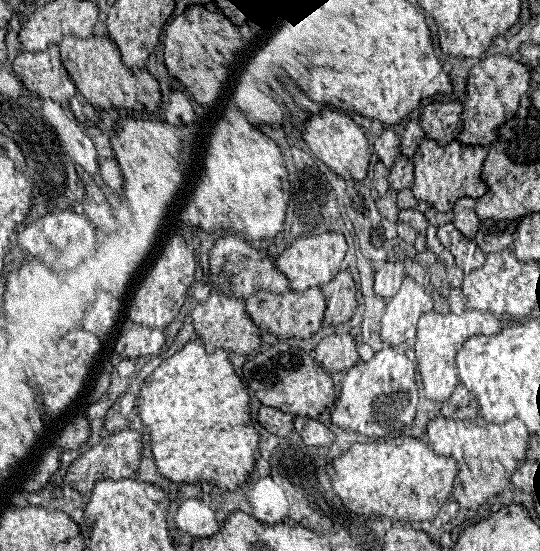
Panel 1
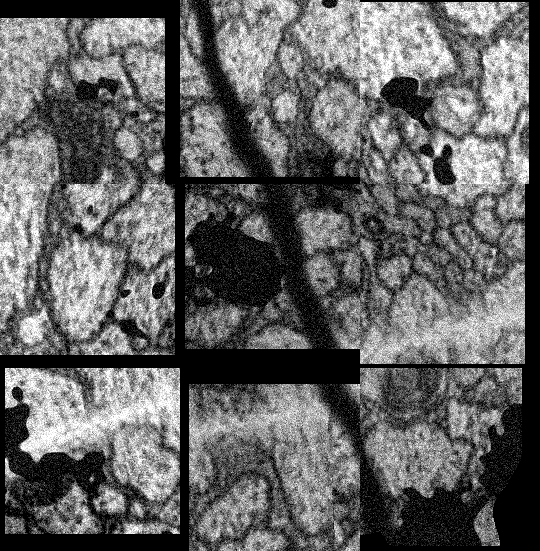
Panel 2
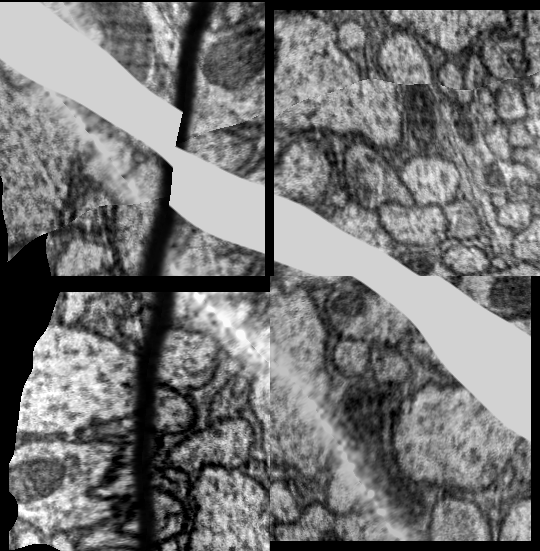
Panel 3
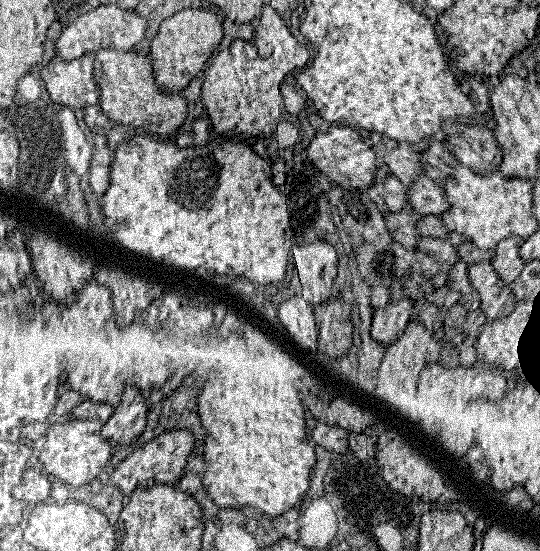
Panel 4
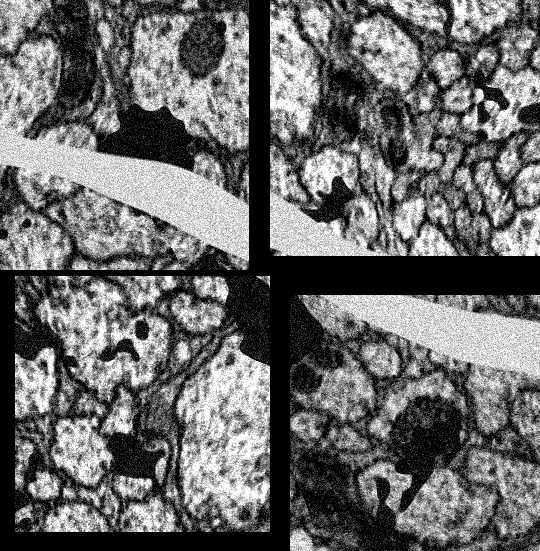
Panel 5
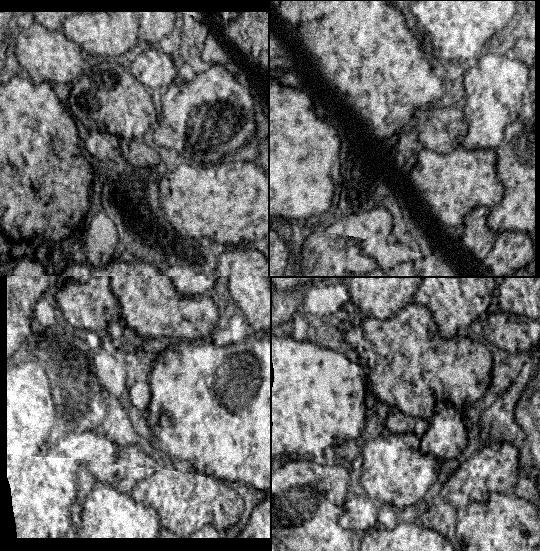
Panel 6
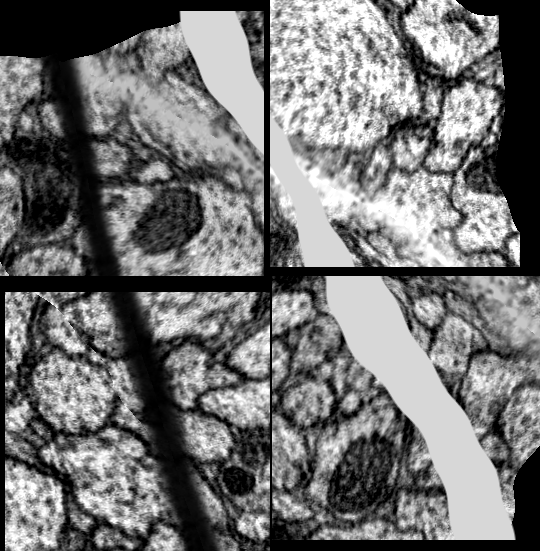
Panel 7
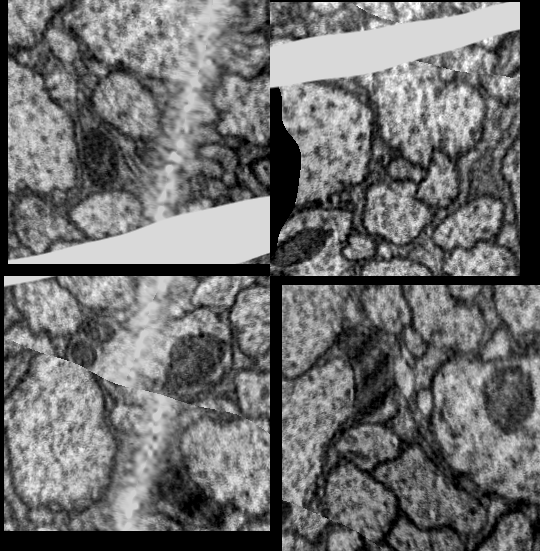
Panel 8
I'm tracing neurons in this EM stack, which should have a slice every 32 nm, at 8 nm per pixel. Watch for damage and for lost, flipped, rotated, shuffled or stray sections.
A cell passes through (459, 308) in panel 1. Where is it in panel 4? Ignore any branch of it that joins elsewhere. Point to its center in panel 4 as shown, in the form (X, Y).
(468, 355)

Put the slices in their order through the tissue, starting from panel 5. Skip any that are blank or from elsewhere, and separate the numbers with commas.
5, 7, 2, 8, 6, 4, 3, 1

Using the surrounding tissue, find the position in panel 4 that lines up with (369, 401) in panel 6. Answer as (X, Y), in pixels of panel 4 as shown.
(62, 391)

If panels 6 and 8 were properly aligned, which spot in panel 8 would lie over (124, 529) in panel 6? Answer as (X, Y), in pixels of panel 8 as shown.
(363, 502)

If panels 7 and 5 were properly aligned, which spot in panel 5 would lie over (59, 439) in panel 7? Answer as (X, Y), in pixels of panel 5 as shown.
(53, 291)

